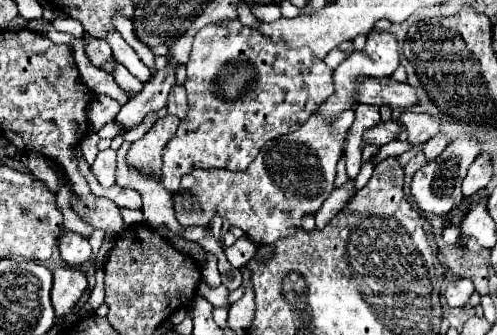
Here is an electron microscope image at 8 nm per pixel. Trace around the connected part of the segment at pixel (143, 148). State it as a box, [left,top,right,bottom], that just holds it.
[127,115,179,173]

